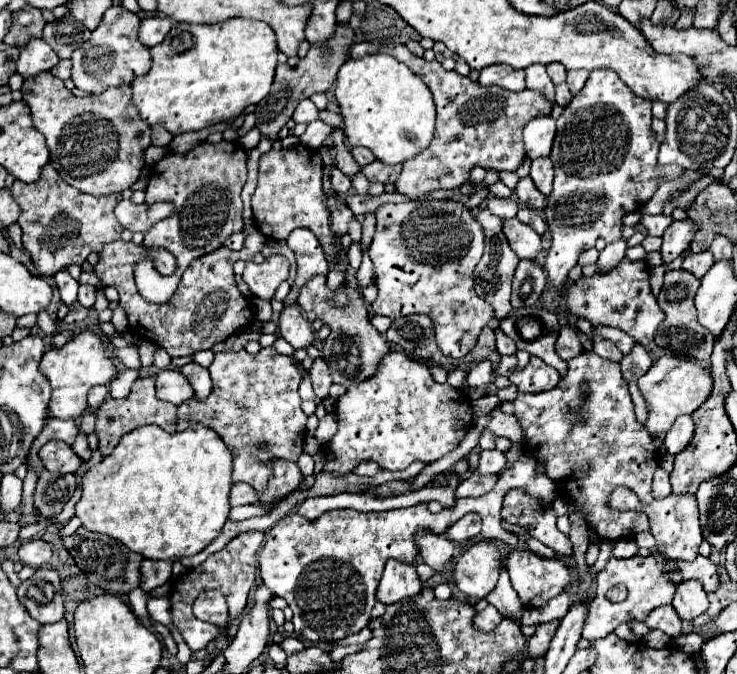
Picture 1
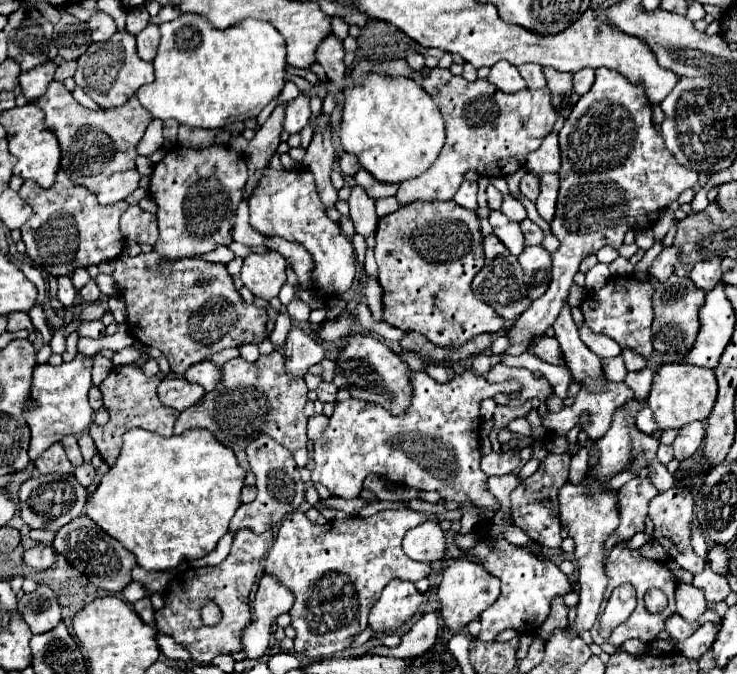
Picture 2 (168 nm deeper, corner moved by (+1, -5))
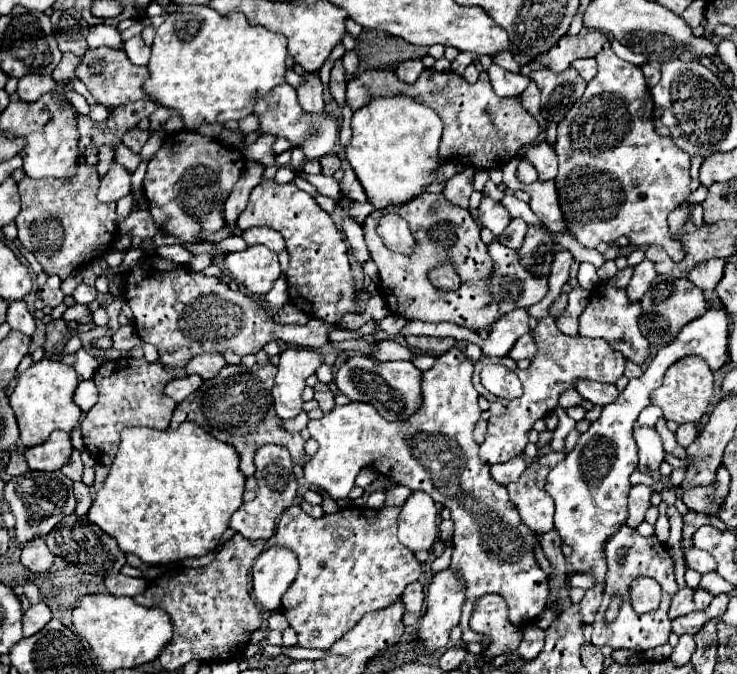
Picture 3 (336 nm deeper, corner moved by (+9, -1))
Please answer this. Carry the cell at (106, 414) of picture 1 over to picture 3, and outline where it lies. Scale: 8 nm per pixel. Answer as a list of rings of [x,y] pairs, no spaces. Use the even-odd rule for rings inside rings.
[[[121,357],[115,361],[105,361],[93,375],[93,381],[99,389],[99,401],[95,407],[83,415],[81,429],[85,449],[91,457],[101,465],[111,465],[119,447],[119,433],[125,427],[147,425],[153,429],[167,429],[171,423],[171,415],[177,407],[173,399],[169,399],[163,389],[173,379],[173,375],[157,361],[149,363],[145,359]]]

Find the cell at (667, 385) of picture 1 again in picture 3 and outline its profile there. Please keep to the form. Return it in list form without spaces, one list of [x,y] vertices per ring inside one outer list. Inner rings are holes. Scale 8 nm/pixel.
[[[691,355],[691,357],[679,359],[667,369],[663,377],[663,385],[651,393],[651,405],[661,407],[663,417],[667,421],[675,421],[679,425],[689,421],[697,423],[705,415],[711,395],[713,395],[713,371],[701,357]]]

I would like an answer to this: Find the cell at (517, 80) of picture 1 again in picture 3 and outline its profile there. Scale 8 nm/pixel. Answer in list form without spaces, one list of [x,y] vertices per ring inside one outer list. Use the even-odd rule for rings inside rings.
[[[491,65],[489,71],[487,71],[487,75],[489,75],[489,81],[493,85],[493,91],[499,97],[515,97],[515,95],[521,95],[527,89],[527,85],[531,83],[529,77],[525,77],[521,73],[505,71],[499,65]]]

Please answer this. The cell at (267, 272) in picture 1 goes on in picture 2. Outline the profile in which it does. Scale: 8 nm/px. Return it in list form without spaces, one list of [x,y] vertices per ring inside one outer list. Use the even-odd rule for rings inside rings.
[[[275,251],[265,255],[251,253],[243,261],[241,281],[255,297],[269,301],[277,297],[285,285],[285,265],[285,259]]]

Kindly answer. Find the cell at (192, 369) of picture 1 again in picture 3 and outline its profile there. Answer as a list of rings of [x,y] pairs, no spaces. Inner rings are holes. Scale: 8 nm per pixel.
[[[205,353],[205,355],[197,355],[189,361],[189,365],[185,367],[187,373],[197,373],[203,379],[211,379],[217,377],[219,371],[227,365],[227,361],[223,359],[221,353]]]

